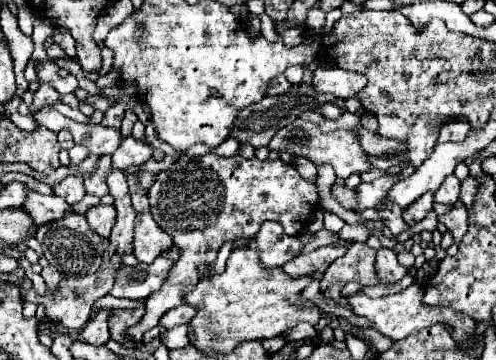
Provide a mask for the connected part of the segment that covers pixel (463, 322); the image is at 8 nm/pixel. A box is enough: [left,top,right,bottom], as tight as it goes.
[347,284,475,344]

